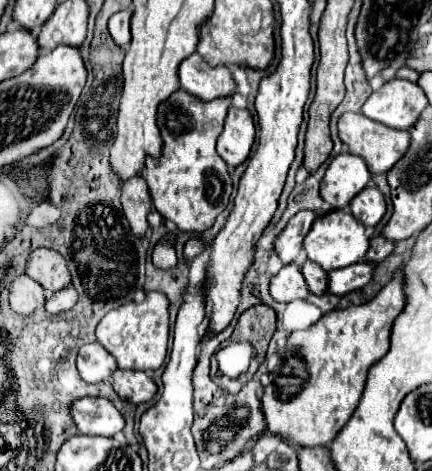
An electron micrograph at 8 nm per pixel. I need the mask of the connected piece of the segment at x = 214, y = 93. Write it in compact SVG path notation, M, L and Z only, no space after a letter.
M197 52L181 62L179 84L201 100L231 96L235 92L231 72L225 66L209 66Z

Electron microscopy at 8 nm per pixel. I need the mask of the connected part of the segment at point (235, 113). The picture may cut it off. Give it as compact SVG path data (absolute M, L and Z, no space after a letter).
M229 108L223 132L217 138L217 152L219 156L231 164L239 166L249 158L249 152L255 142L255 124L251 112L245 108Z

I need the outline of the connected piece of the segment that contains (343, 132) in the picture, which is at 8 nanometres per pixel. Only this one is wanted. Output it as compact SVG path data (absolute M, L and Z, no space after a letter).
M343 114L339 118L339 138L351 154L359 154L367 162L371 174L387 174L409 148L409 132L387 128L363 114Z

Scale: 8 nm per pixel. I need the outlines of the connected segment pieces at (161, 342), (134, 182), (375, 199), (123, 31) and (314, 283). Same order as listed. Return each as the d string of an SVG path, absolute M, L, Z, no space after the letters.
M149 292L141 304L123 304L97 324L97 342L115 356L119 368L125 370L157 370L163 366L169 344L169 300L161 292Z
M133 176L123 182L121 204L123 204L125 216L131 224L131 230L137 236L143 236L149 228L147 214L151 212L151 196L149 196L149 188L147 188L143 176Z
M365 188L349 204L351 214L365 226L375 226L385 214L385 198L377 188Z
M123 10L111 16L109 20L109 34L115 40L115 44L119 48L127 48L129 40L131 40L131 30L129 30L129 22L131 22L131 12Z
M305 260L301 266L301 272L305 276L305 282L309 286L309 290L313 294L323 294L327 288L327 272L323 268L319 268L319 264Z

